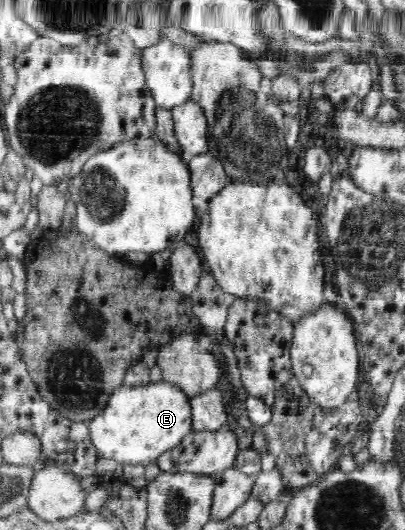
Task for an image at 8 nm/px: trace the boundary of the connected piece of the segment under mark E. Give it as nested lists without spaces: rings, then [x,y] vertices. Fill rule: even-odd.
[[[163,380],[150,382],[147,387],[127,387],[122,385],[111,395],[107,406],[99,415],[87,423],[92,446],[97,450],[97,457],[111,460],[115,465],[149,465],[157,461],[158,457],[182,443],[183,437],[192,433],[190,399],[184,396],[179,387],[173,387]]]

